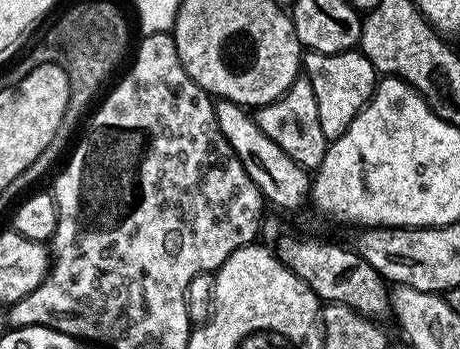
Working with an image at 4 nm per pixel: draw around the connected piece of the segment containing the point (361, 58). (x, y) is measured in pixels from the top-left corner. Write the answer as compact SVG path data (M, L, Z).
M358 49L342 51L336 55L307 51L302 59L302 70L306 78L310 79L313 93L317 97L317 113L321 117L321 129L327 140L339 139L375 94L377 86L375 66Z

